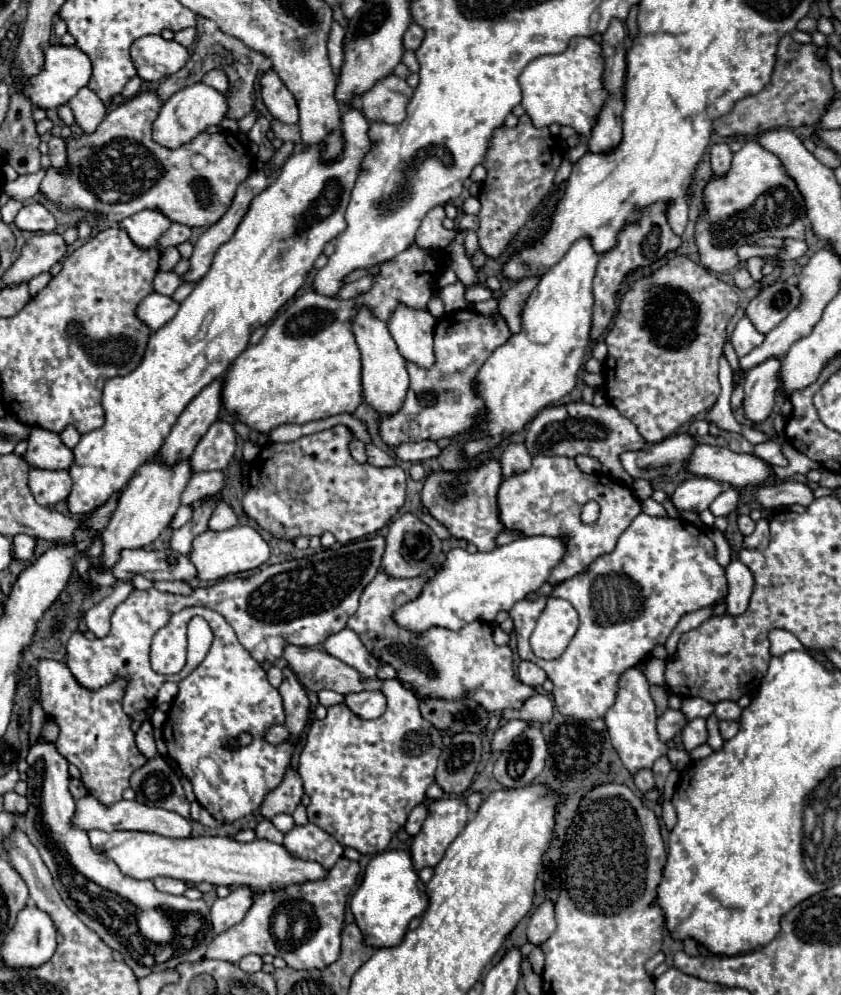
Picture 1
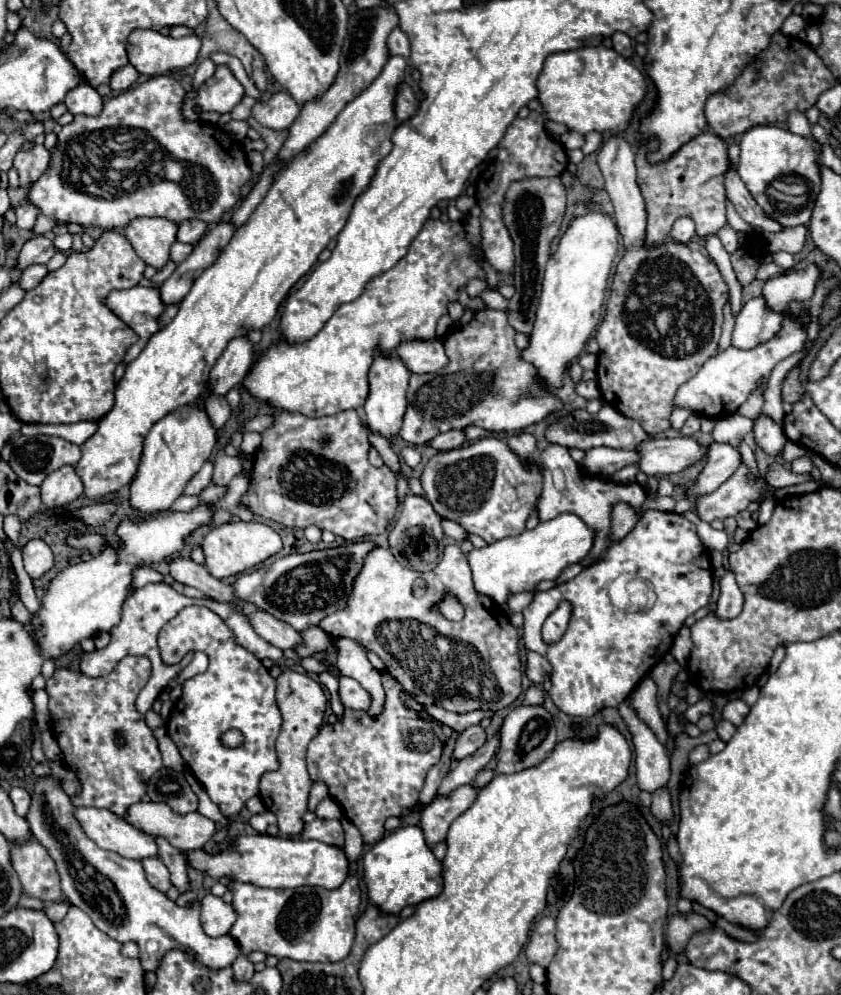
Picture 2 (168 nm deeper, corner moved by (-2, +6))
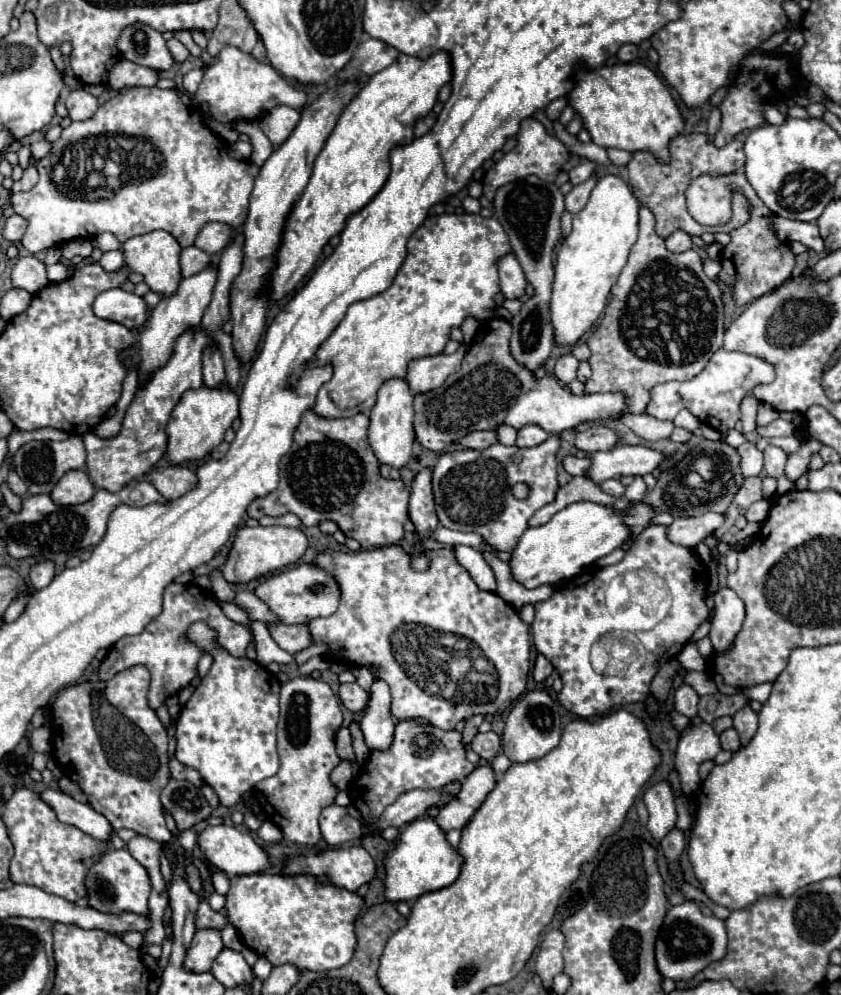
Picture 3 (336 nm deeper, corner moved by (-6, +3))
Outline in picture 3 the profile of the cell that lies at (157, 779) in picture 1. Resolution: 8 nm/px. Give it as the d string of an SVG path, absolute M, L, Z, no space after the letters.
M169 779L161 791L163 807L173 815L179 829L191 829L197 821L211 815L211 805L199 787L189 781Z

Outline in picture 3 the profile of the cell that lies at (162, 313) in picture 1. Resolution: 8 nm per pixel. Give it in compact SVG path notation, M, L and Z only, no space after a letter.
M109 289L99 293L93 303L93 311L97 317L117 321L131 331L143 331L151 315L151 309L143 297L123 289Z

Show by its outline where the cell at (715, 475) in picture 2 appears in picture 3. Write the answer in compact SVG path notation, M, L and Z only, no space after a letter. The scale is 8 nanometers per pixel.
M743 443L741 447L737 447L737 453L741 457L739 467L743 477L751 477L751 475L759 475L763 469L763 453L755 449L753 443Z

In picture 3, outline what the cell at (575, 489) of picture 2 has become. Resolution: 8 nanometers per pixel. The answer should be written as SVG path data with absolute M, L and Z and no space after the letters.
M637 477L637 479L635 479L635 481L625 489L625 499L641 501L641 499L645 497L645 493L647 493L647 487L645 487L643 479L641 479L641 477Z

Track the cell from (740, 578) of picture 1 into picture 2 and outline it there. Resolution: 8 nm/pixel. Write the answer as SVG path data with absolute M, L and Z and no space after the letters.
M727 572L721 580L721 596L717 600L715 616L721 620L731 620L739 616L741 610L743 610L743 594L735 582L735 576Z

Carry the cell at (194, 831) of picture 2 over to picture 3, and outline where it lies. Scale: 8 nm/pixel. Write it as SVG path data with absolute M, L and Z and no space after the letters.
M215 825L197 833L197 845L217 869L233 875L251 875L269 867L267 853L251 839L251 835L235 827Z

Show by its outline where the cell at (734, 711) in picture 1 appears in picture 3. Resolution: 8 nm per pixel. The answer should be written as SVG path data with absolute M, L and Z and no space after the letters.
M745 705L743 709L739 709L739 713L733 715L733 727L741 737L741 745L745 745L757 731L757 713L749 705Z

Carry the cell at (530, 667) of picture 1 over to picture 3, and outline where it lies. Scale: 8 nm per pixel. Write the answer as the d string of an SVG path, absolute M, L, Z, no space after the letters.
M537 655L535 667L533 667L533 679L535 679L537 683L541 683L541 681L545 681L551 673L553 673L553 665L551 665L543 655Z

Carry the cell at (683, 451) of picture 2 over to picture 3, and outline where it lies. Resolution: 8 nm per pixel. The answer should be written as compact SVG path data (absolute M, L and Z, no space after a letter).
M617 445L611 451L605 453L593 453L591 455L591 469L587 475L595 483L603 483L607 479L621 479L625 475L645 475L653 473L667 455L657 449L649 447L631 447L631 445Z

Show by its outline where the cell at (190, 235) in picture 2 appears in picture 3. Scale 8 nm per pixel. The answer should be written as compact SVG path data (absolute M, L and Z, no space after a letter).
M207 223L199 231L199 235L195 239L195 247L203 249L205 253L211 255L211 253L221 251L229 243L229 239L231 239L231 227L227 227L223 223Z

